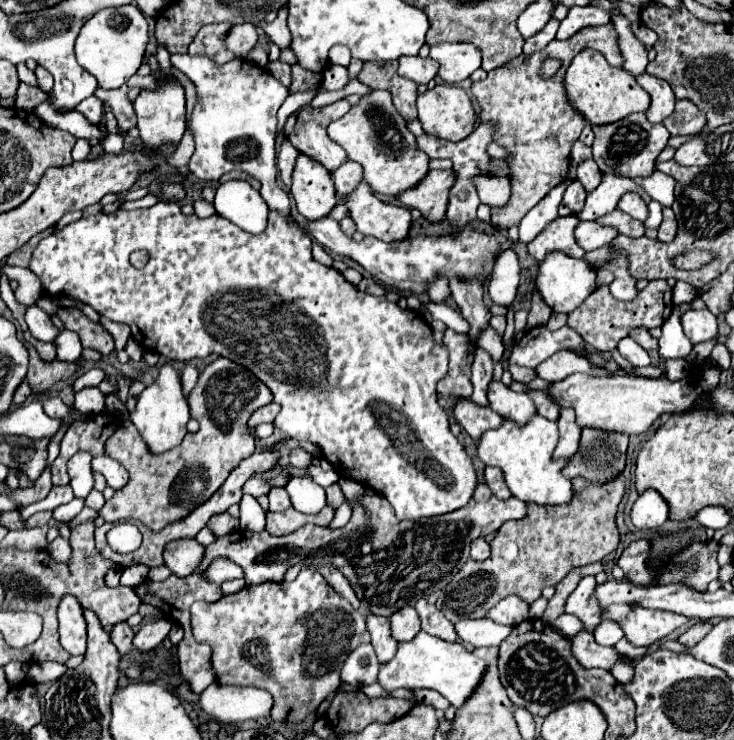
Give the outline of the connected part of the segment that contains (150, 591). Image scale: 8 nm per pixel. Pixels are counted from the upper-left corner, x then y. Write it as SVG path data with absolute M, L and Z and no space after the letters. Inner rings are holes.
M486 484L476 486L472 500L464 508L432 518L398 522L394 508L380 494L358 498L353 508L350 522L342 528L306 524L304 528L280 538L268 534L266 530L232 532L206 546L206 556L192 576L178 578L176 574L170 574L164 582L140 584L136 588L136 594L142 602L156 606L166 618L172 618L182 626L184 638L178 644L178 668L180 676L192 688L192 692L202 694L214 682L214 670L210 668L210 648L206 644L198 644L192 638L188 612L196 600L219 600L223 595L220 586L202 580L202 572L212 562L212 558L226 556L236 562L244 570L244 580L248 586L282 582L286 570L298 562L304 562L304 566L310 568L332 564L348 578L356 596L372 614L390 616L404 606L414 606L416 590L418 598L424 598L424 594L430 596L440 592L464 566L466 548L472 540L488 536L490 532L496 532L506 520L518 520L526 514L526 504L522 500L516 500L514 496L500 500L488 490Z

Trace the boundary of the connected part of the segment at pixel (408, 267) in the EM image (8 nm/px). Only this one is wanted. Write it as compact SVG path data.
M332 218L306 222L304 228L322 246L334 250L336 254L344 254L356 260L380 284L396 288L406 294L416 294L416 296L422 296L428 290L428 284L432 284L432 280L440 276L446 276L446 280L452 280L452 278L490 280L496 258L500 254L500 244L498 244L496 234L484 232L478 228L462 228L456 234L446 232L440 236L416 234L416 236L406 236L404 240L390 242L390 244L376 238L364 238L362 242L354 242L352 238L340 232L338 222Z

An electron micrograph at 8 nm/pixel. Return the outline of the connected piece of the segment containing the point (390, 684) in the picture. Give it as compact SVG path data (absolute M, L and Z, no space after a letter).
M418 632L418 636L410 642L400 642L396 656L388 664L380 666L378 684L386 692L392 692L396 688L430 688L440 692L452 706L460 708L464 700L474 692L484 670L486 662L476 658L460 642L446 642L426 632Z

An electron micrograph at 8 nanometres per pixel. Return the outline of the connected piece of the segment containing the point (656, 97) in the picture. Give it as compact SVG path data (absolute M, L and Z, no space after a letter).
M648 72L644 74L638 74L636 76L636 82L650 94L652 102L650 102L650 108L646 110L646 118L652 122L652 124L658 124L662 122L664 118L668 118L672 112L674 112L674 102L676 102L676 96L670 88L670 84L666 80L660 80L660 78L654 78L650 76Z

